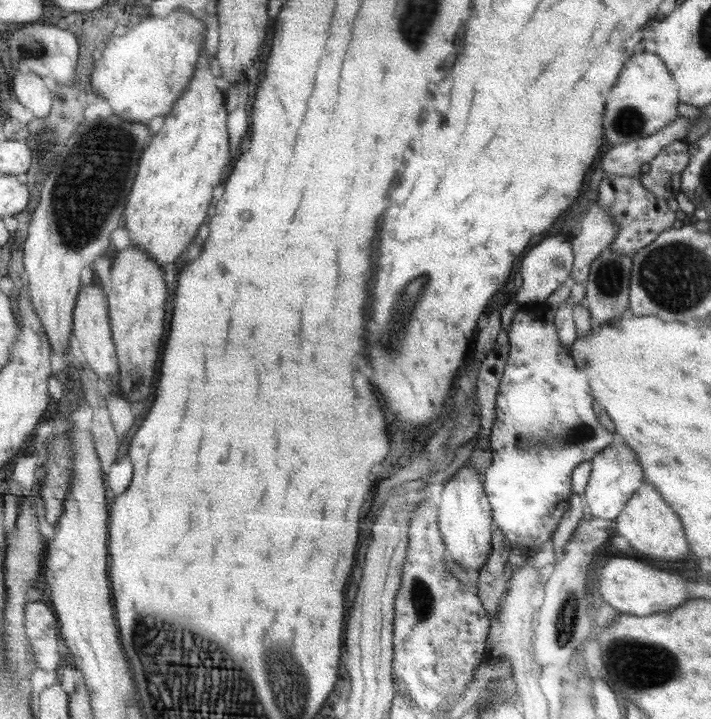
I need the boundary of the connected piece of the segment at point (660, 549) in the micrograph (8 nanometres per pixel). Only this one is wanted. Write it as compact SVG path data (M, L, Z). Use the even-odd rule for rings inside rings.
M645 482L633 494L633 498L625 504L615 522L617 522L617 534L623 536L629 542L629 546L641 554L647 554L657 560L681 560L683 556L689 554L689 544L685 540L681 522L667 506L667 502L663 502L657 488L649 482Z

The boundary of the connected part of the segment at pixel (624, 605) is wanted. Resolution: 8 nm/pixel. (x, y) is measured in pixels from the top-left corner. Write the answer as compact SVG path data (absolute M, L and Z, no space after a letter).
M609 558L605 566L599 572L599 592L609 606L619 610L621 614L635 614L635 616L649 616L655 612L665 612L681 606L687 602L691 596L687 592L687 582L689 578L683 578L675 572L665 572L657 570L653 566L647 566L639 560L633 558Z

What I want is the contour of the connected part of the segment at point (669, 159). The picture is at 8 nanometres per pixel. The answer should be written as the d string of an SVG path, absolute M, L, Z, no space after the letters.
M675 140L649 162L651 168L647 174L637 176L639 186L661 200L677 198L681 192L681 172L687 168L687 164L689 144L685 140Z

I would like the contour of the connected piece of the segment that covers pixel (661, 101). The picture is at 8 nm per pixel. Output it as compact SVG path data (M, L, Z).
M653 52L633 56L633 60L629 60L625 68L621 68L621 80L617 80L617 84L609 92L609 104L605 112L607 142L611 146L619 146L661 132L679 116L677 104L677 82L661 62L661 58Z

